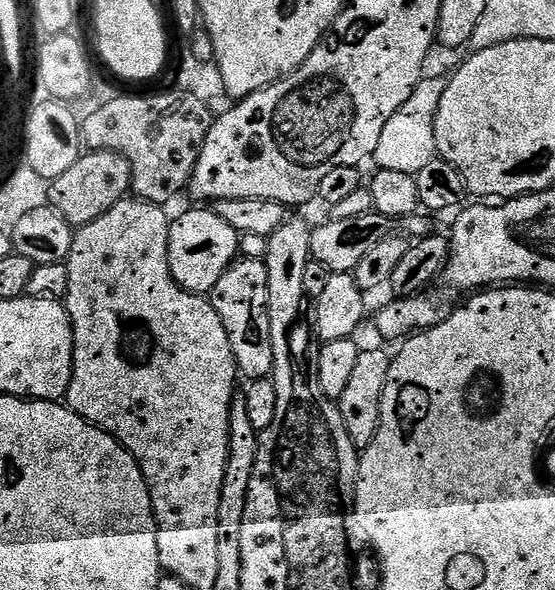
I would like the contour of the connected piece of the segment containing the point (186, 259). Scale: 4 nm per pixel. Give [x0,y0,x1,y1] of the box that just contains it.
[169,208,239,295]

